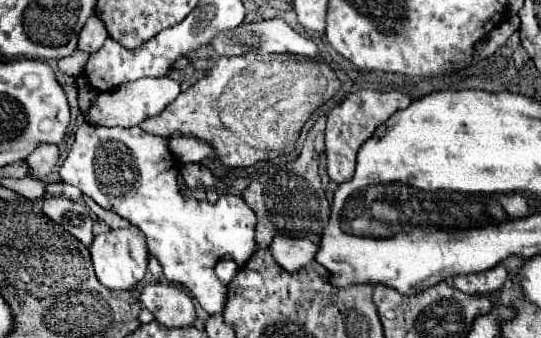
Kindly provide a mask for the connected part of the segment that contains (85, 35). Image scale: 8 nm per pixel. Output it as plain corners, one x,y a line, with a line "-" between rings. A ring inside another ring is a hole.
90,17
84,25
84,29
80,31
80,39
78,39
78,49
80,51
86,51
86,53
94,53
98,51
104,41
106,41
108,33
106,33
106,27
102,25
102,21
98,17

